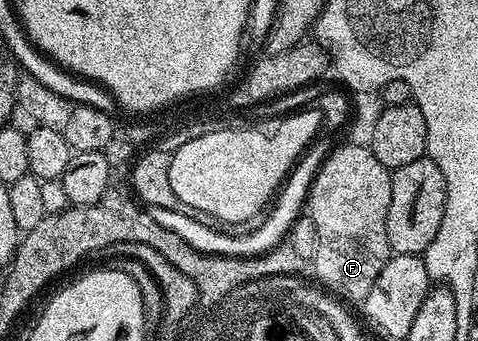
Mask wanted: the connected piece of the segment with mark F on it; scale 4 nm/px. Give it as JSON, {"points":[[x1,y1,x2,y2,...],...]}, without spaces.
{"points":[[344,142,341,148,333,147,325,158,324,164,313,178,308,189,306,216,312,219,312,228,316,231,316,253,311,253,310,264,316,267,315,279,333,297,341,301,356,300,363,302,370,294,370,286,382,274,382,266,394,254,390,238,386,238,386,214,390,210,390,190,392,189,392,172,373,154,371,147]]}

